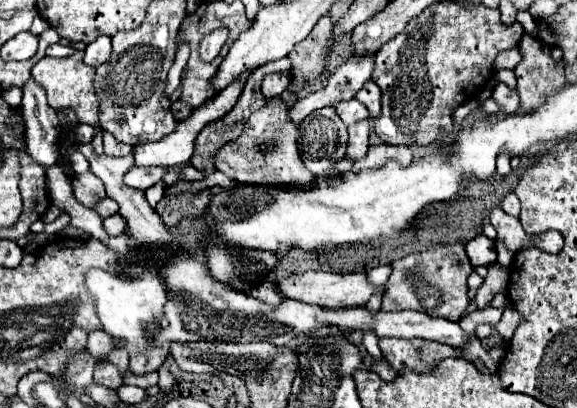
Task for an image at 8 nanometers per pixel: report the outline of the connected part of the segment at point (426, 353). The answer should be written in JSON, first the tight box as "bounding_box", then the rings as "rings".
{"bounding_box":[378,338,462,372],"rings":[[[382,338],[378,344],[384,358],[388,358],[388,364],[396,372],[402,372],[402,368],[406,366],[414,368],[416,372],[430,372],[430,368],[434,368],[434,364],[442,362],[444,358],[462,356],[456,348],[436,342],[426,342],[426,340]]]}

